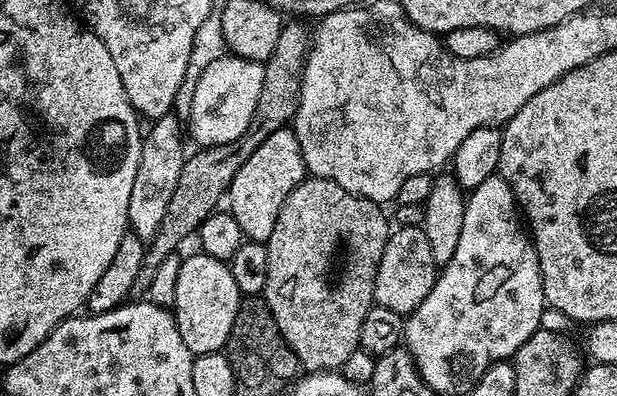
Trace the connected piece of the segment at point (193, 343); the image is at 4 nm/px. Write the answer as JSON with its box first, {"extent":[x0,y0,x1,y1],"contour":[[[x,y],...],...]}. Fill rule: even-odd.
{"extent":[171,251,241,355],"contour":[[[194,251],[182,260],[171,312],[177,320],[179,335],[183,335],[183,343],[187,343],[190,351],[195,355],[220,353],[228,346],[231,323],[235,323],[235,311],[239,311],[241,298],[241,291],[226,262],[200,251]]]}

